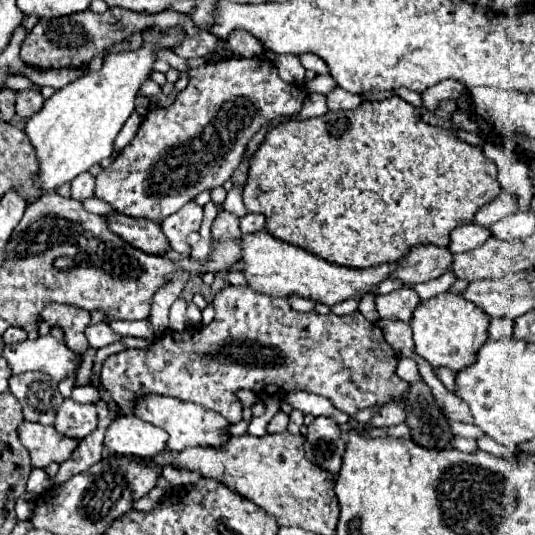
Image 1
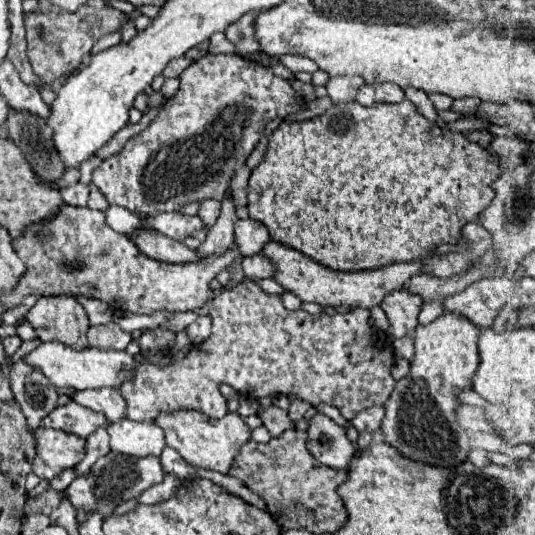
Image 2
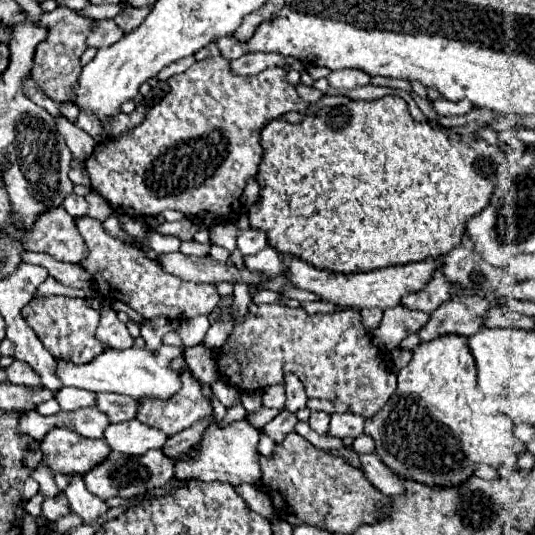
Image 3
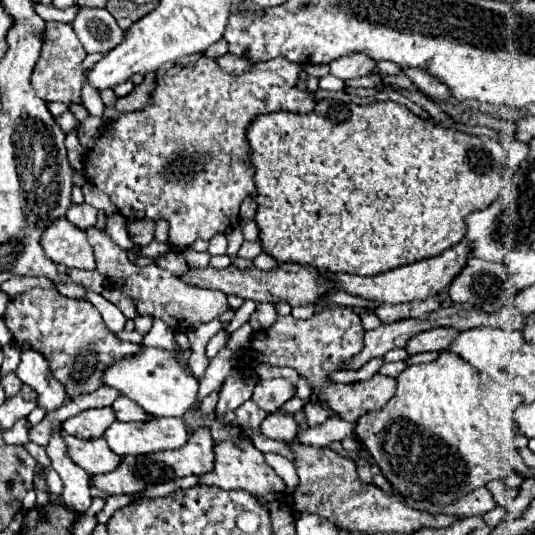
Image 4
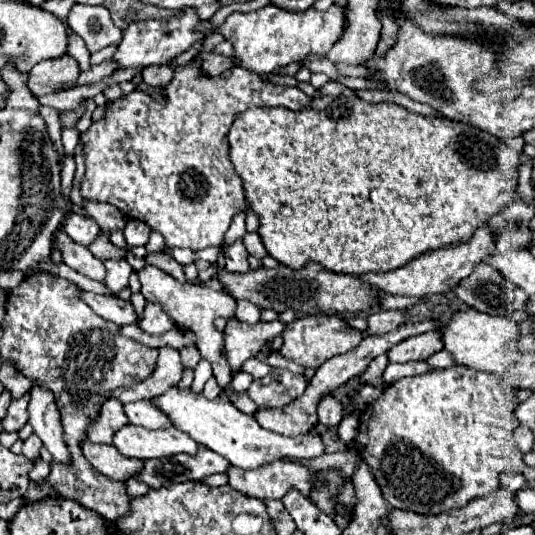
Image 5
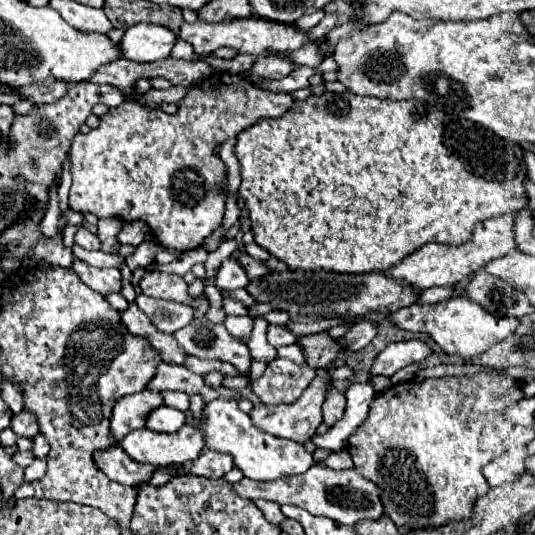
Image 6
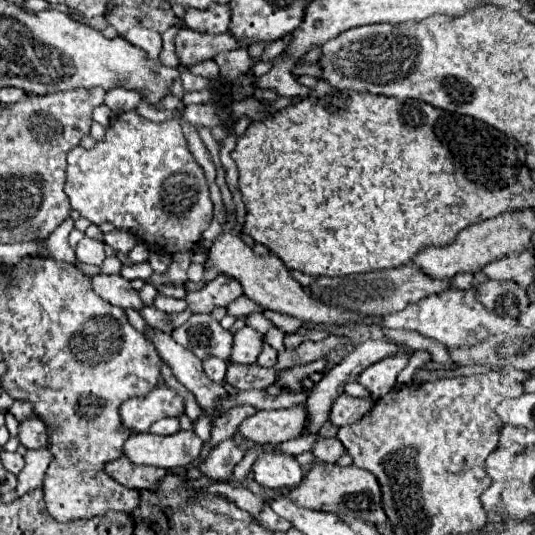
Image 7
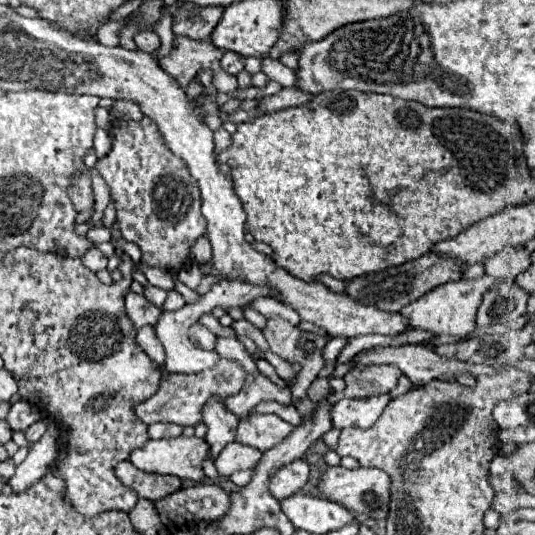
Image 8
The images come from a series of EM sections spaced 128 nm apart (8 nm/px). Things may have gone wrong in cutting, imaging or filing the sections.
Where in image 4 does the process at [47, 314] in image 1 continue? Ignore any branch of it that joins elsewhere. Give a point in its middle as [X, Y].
[69, 332]

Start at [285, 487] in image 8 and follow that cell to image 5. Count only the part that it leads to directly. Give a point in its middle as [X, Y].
[221, 428]

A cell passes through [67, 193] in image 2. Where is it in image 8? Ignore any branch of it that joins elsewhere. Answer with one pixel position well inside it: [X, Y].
[95, 260]

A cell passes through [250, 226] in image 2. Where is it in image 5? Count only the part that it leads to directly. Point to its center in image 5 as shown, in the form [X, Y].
[237, 257]

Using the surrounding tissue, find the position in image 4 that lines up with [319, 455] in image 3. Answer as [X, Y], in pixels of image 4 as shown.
[319, 455]

